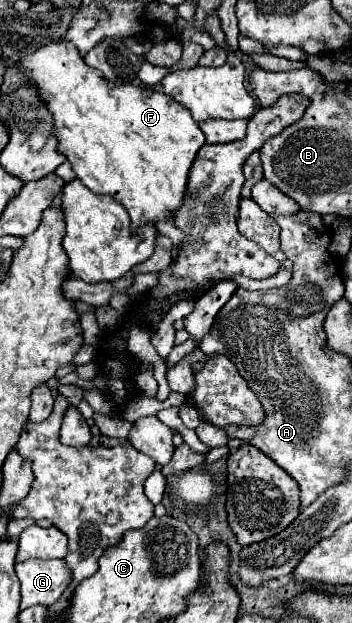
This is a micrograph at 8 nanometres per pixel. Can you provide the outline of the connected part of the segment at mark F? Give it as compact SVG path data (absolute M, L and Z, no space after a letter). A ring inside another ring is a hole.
M52 42L52 44L46 44L42 46L40 50L36 50L34 54L26 56L22 60L24 64L24 74L26 74L26 80L32 80L36 82L36 86L40 88L40 96L44 98L44 102L48 104L50 112L54 114L54 134L58 138L58 150L70 160L76 176L82 180L82 184L86 188L90 188L92 192L96 194L108 194L112 196L114 200L118 200L130 214L130 220L132 220L132 226L134 228L140 228L144 224L156 224L156 222L170 222L176 208L180 208L180 204L184 202L184 196L186 196L186 182L188 182L188 172L194 164L194 158L198 154L198 150L206 144L206 138L200 130L200 126L192 120L190 112L182 106L182 104L176 104L176 100L172 100L170 96L162 94L162 92L156 92L156 90L148 90L144 86L134 86L134 84L114 84L114 82L108 82L100 76L100 72L92 70L86 66L86 62L82 60L82 56L78 54L78 50L72 46L72 44L66 44L66 42Z

